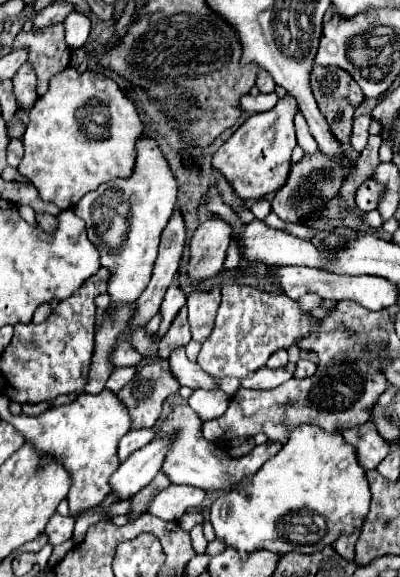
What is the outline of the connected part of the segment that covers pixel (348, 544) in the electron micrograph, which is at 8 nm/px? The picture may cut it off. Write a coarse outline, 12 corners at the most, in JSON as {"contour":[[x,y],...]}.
{"contour":[[352,531],[332,547],[348,561],[354,561],[354,543],[360,535]]}

